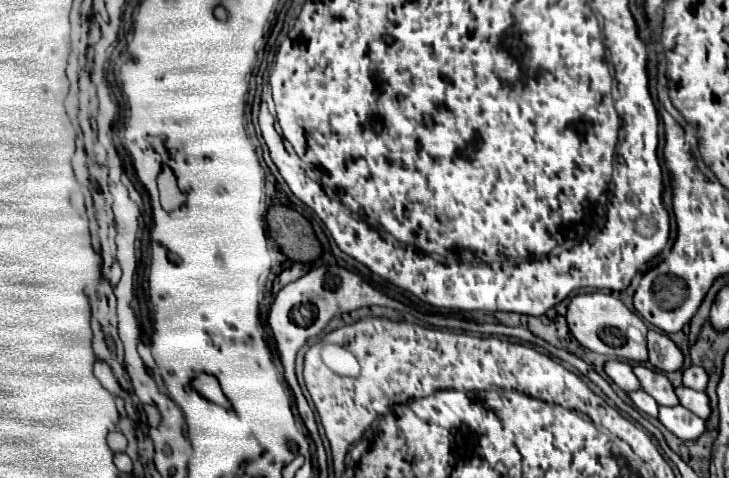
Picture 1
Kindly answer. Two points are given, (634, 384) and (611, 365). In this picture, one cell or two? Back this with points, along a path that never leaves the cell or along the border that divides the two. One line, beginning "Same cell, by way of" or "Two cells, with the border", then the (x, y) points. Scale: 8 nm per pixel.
Same cell, by way of (621, 378)

